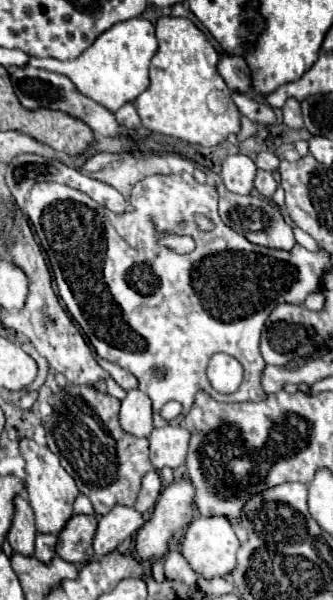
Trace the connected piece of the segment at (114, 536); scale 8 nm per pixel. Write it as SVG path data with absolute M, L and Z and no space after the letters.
M115 505L107 515L99 519L95 537L93 537L93 553L95 557L103 557L117 549L117 545L131 537L143 525L141 513L133 507Z

